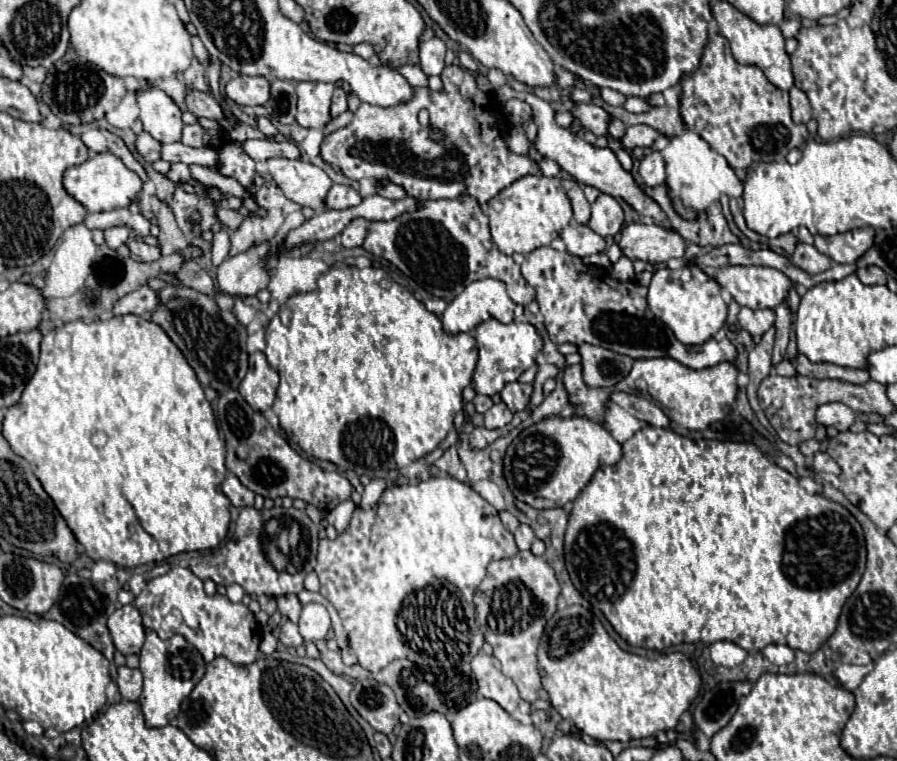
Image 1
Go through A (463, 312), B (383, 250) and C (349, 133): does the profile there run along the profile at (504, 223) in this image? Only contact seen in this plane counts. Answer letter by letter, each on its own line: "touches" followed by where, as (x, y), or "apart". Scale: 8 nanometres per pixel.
A: apart
B: touches (492, 240)
C: touches (512, 183)

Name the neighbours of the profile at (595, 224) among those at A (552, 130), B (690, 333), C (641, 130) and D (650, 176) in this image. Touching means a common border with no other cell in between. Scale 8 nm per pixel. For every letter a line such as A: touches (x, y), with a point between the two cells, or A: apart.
A: touches (609, 195)
B: apart
C: apart
D: apart

